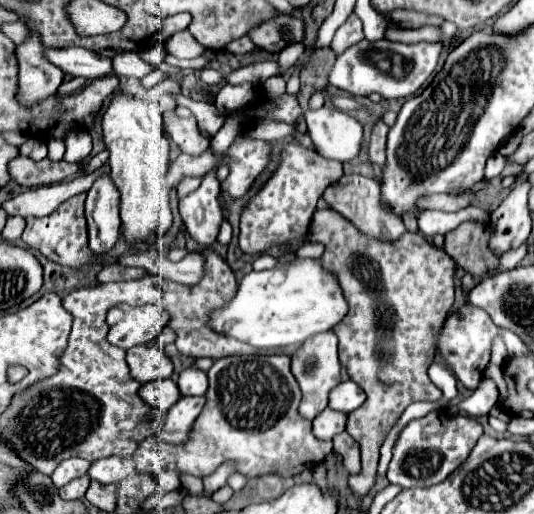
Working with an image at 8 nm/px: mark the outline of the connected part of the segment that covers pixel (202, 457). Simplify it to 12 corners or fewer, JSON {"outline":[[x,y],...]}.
{"outline":[[227,356],[187,444],[133,454],[161,492],[225,460],[295,476],[331,442],[297,412],[289,356]]}

